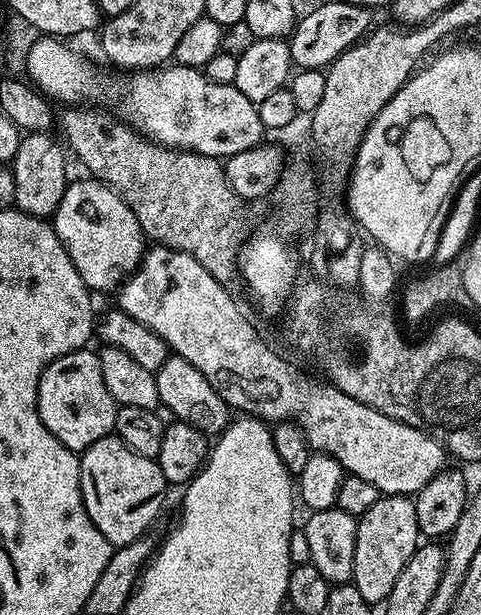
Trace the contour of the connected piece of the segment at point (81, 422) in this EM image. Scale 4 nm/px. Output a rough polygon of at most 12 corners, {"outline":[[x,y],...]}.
{"outline":[[90,348],[48,364],[40,420],[75,452],[114,434],[119,405]]}

